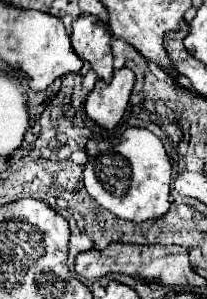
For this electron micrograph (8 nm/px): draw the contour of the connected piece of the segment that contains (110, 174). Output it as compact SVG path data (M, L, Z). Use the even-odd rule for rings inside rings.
M129 127L121 133L117 145L101 139L87 139L85 153L89 161L85 163L83 179L87 193L113 215L141 223L147 219L163 217L171 205L171 159L157 135L149 129Z

